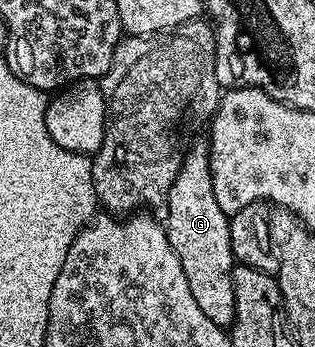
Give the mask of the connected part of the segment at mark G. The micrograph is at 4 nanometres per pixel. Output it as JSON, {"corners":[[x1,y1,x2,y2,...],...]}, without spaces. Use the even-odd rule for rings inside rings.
{"corners":[[204,148,193,149,184,154,181,170,169,192,169,211,164,214,163,224,169,237,171,247,183,267,183,275,187,275,187,287,191,287,191,295,195,303,199,303,199,311,211,319,211,323,222,327,232,326,235,319,235,287,233,286,233,252,231,251,231,231,229,230,230,214,219,207,215,200,215,191,211,187,211,167,209,154]]}

